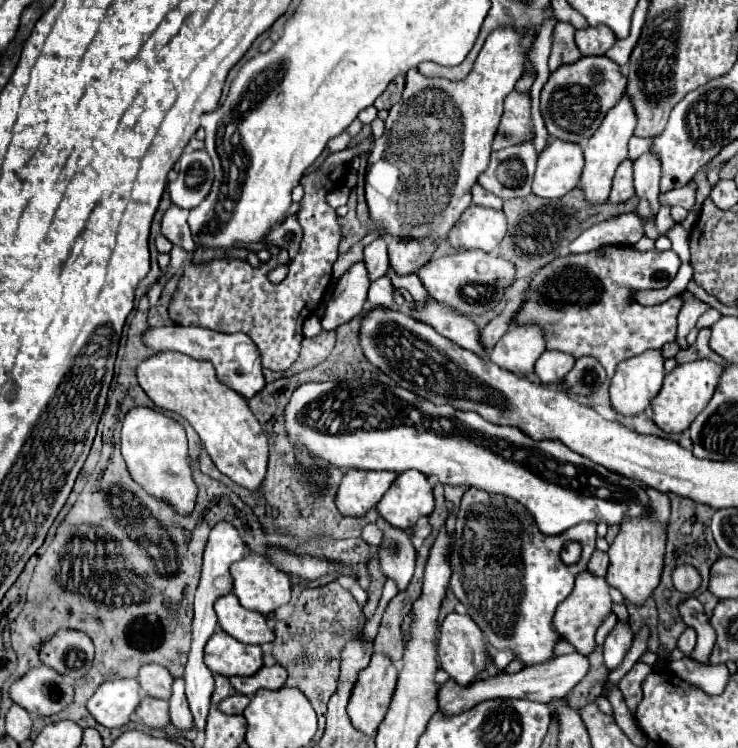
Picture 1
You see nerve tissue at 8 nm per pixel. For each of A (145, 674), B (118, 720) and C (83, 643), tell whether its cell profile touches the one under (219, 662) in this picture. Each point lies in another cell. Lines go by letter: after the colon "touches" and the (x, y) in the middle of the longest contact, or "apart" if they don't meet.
A: apart
B: apart
C: apart

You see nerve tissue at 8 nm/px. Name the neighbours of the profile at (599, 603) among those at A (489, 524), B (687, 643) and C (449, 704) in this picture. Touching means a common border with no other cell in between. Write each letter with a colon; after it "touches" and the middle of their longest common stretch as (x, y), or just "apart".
A: touches (561, 602)
B: apart
C: touches (582, 653)

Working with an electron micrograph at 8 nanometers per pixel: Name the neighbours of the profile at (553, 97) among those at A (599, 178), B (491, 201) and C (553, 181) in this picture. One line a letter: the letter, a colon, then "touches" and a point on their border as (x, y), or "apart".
A: touches (605, 115)
B: apart
C: touches (568, 140)

